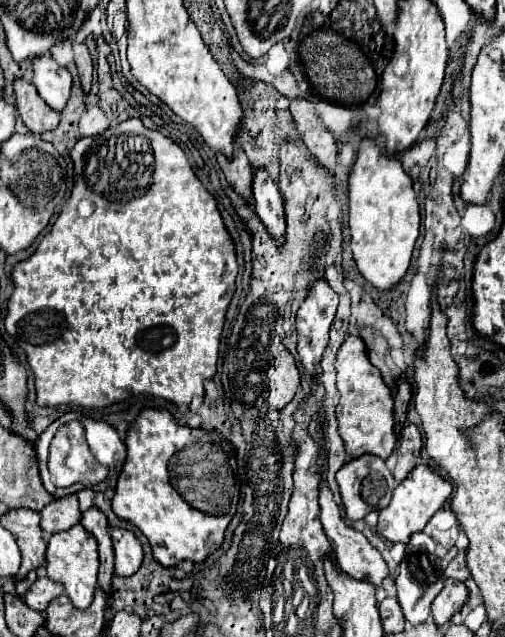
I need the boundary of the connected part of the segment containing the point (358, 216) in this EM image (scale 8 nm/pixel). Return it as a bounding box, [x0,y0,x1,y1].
[349,137,419,289]

